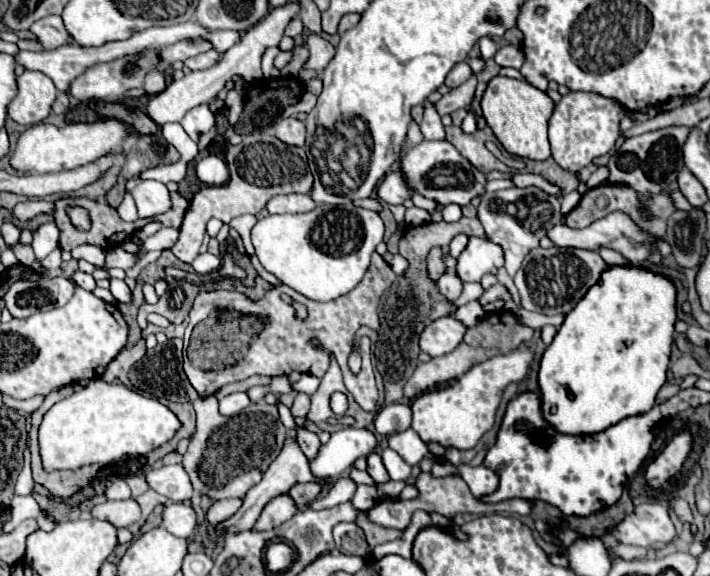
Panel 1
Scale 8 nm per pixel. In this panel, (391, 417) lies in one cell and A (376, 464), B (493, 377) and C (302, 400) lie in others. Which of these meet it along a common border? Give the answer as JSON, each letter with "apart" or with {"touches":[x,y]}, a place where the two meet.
{"A":"apart","B":{"touches":[412,413]},"C":"apart"}

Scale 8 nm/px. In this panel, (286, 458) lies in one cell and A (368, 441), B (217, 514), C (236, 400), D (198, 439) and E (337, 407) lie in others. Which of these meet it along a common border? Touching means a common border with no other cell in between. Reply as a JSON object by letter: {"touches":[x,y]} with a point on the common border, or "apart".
{"A":{"touches":[317,476]},"B":{"touches":[232,513]},"C":"apart","D":{"touches":[265,470]},"E":"apart"}

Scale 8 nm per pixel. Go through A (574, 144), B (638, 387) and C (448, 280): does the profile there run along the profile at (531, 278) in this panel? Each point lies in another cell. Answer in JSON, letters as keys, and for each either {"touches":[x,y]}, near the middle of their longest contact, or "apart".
{"A":"apart","B":{"touches":[588,289]},"C":"apart"}

